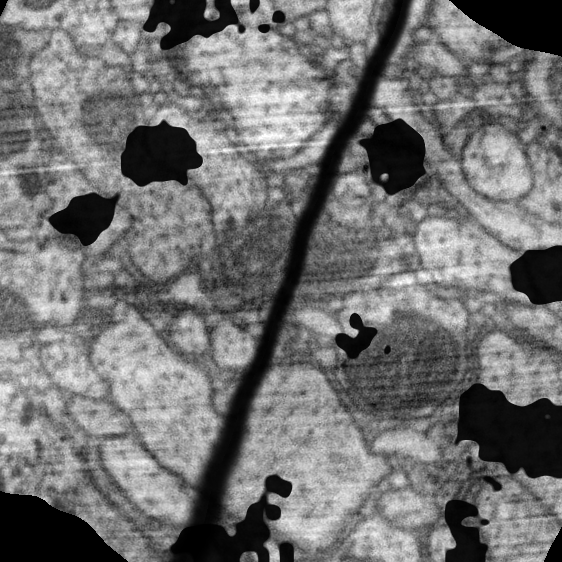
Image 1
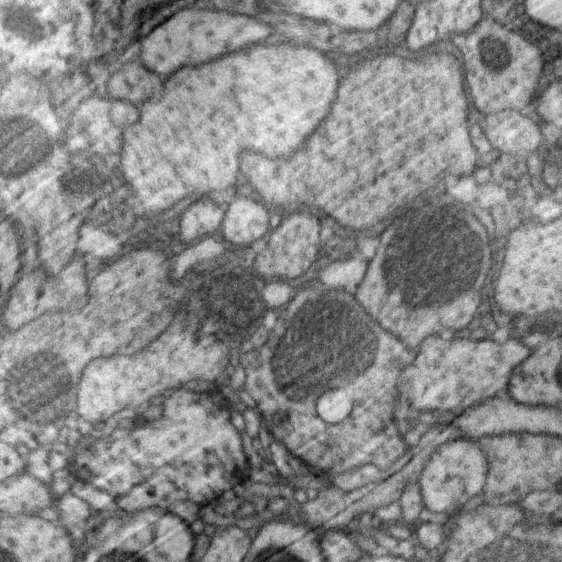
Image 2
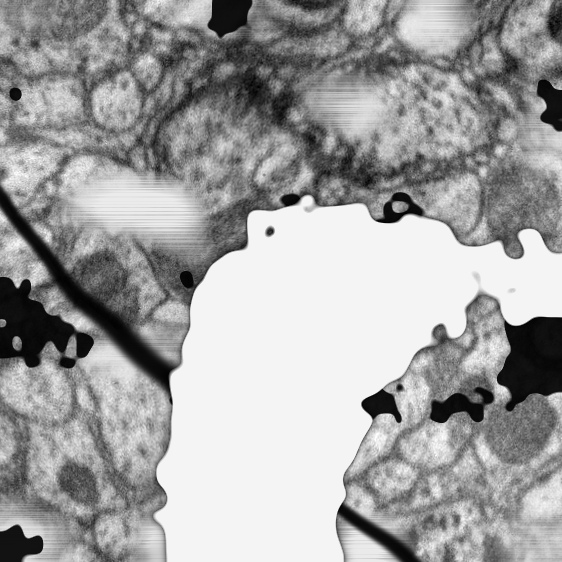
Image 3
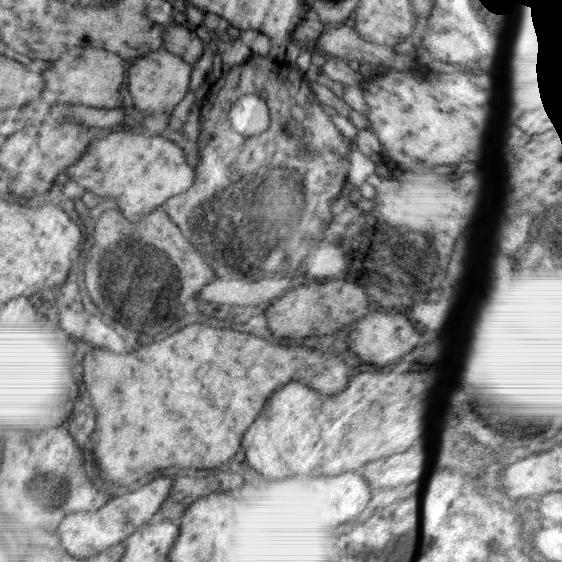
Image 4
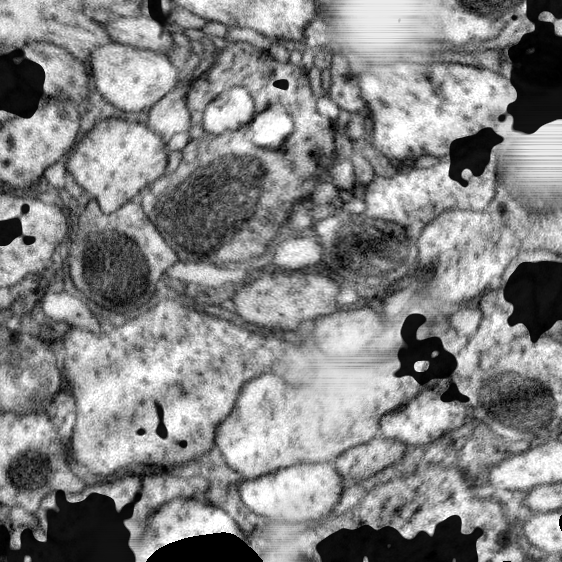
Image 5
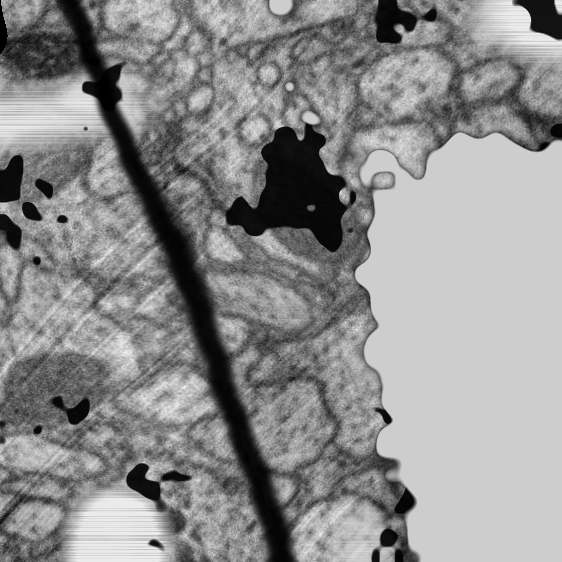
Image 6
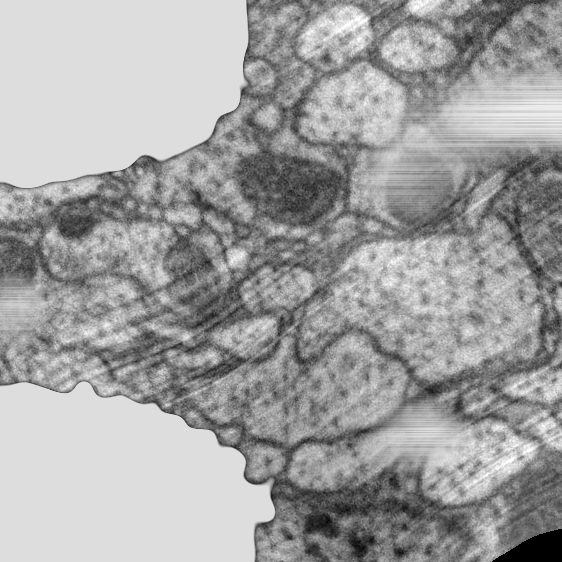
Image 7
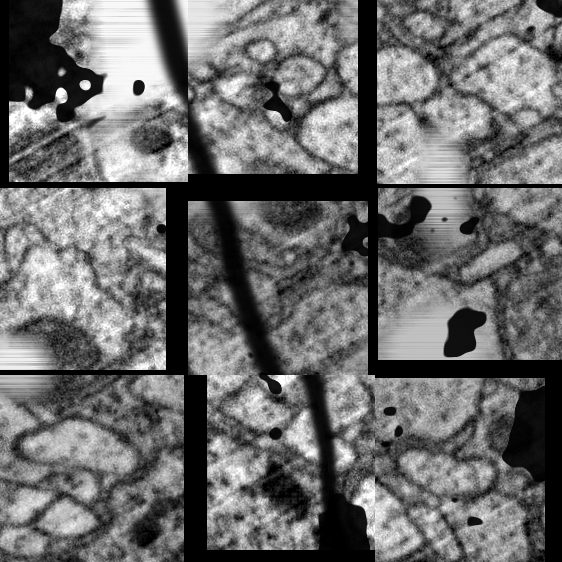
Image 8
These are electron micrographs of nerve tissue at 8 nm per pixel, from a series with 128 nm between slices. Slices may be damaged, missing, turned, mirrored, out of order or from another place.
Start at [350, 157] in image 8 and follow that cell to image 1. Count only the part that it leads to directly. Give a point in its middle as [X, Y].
[453, 254]

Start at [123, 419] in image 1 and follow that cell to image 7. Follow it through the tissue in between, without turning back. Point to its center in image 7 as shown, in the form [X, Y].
[254, 461]

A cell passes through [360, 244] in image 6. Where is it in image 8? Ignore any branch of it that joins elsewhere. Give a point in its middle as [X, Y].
[230, 145]

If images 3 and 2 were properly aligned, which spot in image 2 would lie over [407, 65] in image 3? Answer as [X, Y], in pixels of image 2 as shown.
[169, 504]

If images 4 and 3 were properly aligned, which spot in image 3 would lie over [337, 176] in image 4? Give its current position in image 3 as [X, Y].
[311, 187]

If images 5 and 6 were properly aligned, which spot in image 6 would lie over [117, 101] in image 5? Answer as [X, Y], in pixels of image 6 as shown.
[419, 109]

